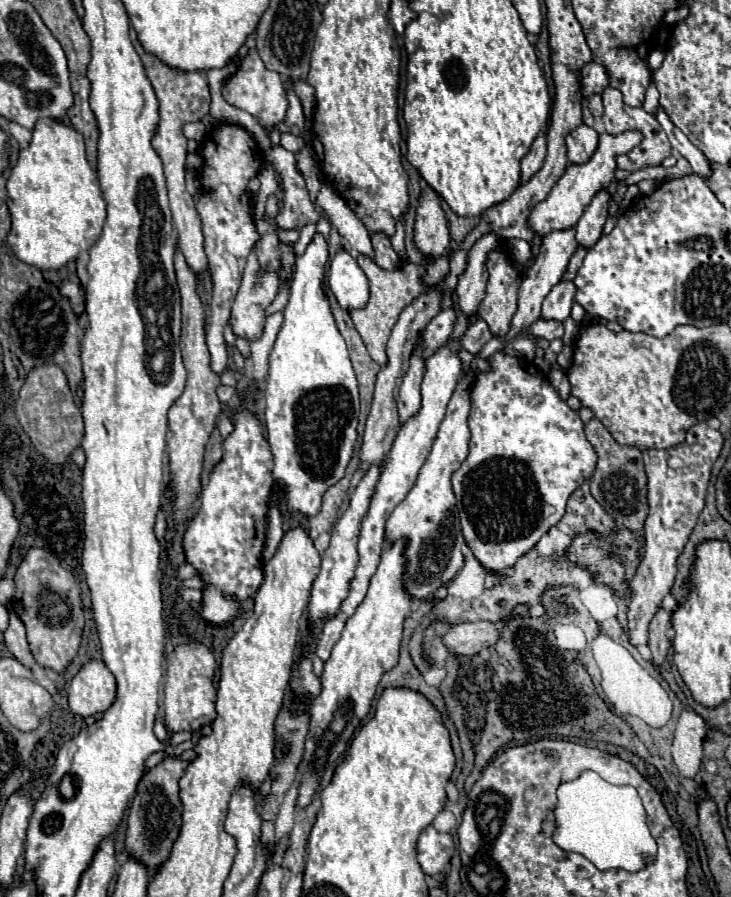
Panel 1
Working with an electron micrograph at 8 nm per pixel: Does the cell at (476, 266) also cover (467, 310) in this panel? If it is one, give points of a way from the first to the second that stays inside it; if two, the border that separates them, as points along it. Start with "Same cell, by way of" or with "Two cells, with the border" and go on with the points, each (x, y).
Same cell, by way of (471, 292)

